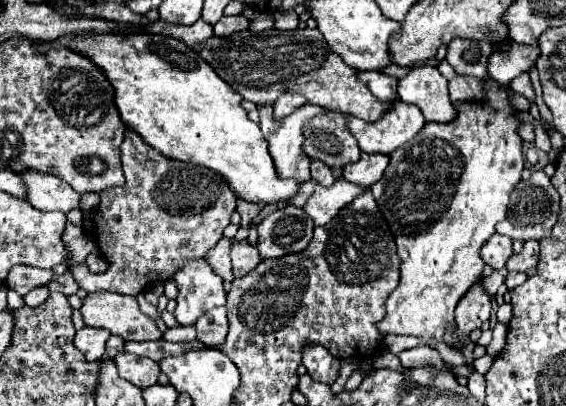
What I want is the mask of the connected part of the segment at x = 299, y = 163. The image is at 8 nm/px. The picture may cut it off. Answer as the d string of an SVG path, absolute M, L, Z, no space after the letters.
M258 105L260 111L260 129L264 133L264 139L270 143L268 151L274 157L274 167L276 167L276 175L282 179L296 179L300 183L310 181L310 159L302 153L302 125L308 121L308 117L314 117L318 113L322 113L322 107L314 107L314 105L304 105L302 109L298 109L296 113L292 113L290 117L286 117L282 121L282 125L276 125L272 119L272 109L270 105Z

